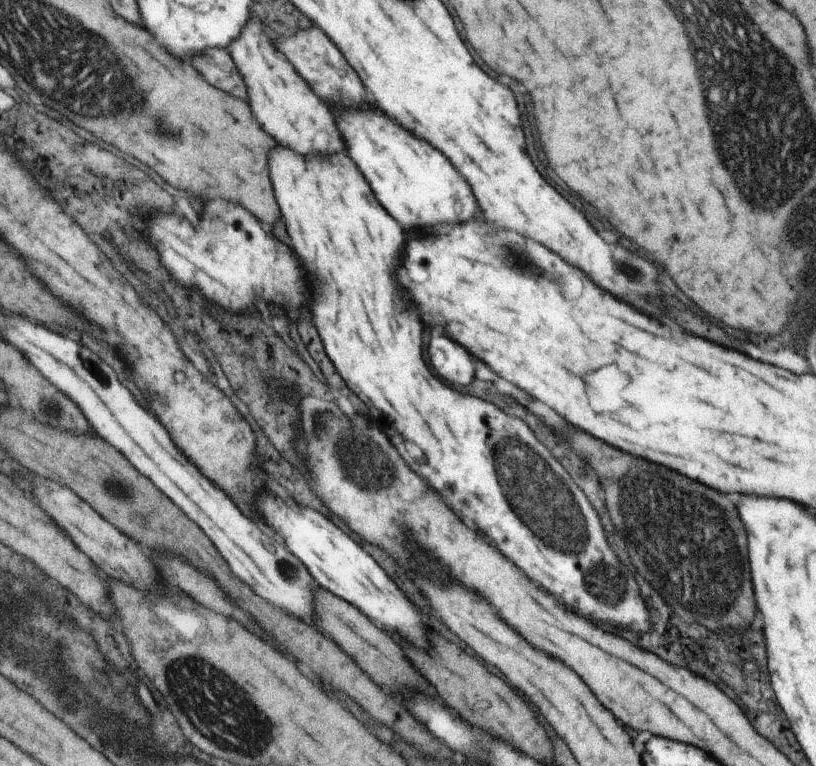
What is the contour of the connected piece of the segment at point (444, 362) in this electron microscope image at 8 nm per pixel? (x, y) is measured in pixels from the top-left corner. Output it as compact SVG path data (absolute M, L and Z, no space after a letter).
M443 336L429 340L429 360L435 372L453 386L465 386L473 380L473 360L469 354Z

